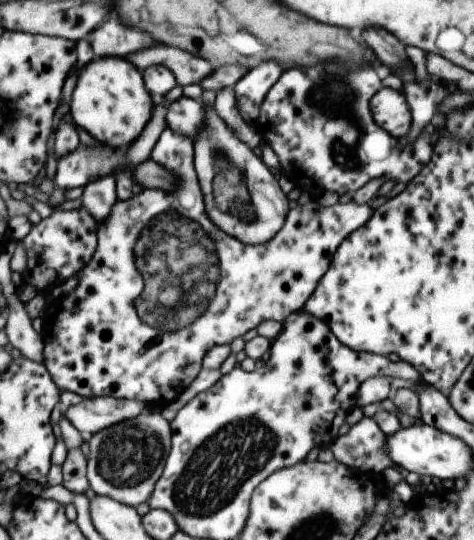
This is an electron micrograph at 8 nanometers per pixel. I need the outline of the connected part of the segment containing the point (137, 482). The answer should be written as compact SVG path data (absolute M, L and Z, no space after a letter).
M160 408L144 410L136 418L108 426L86 441L89 452L85 458L85 475L90 490L95 495L110 496L116 502L136 507L150 496L168 456L169 420Z

